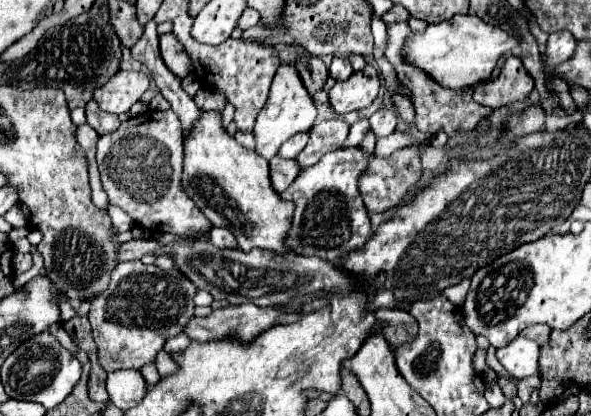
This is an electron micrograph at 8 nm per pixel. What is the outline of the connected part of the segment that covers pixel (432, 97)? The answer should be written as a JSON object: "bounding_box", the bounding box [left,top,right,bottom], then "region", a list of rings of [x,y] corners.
{"bounding_box":[386,23,492,137],"region":[[[396,23],[396,25],[388,25],[388,45],[386,45],[386,59],[394,65],[398,79],[402,81],[402,85],[406,85],[412,91],[412,103],[416,109],[416,127],[426,133],[426,135],[436,135],[438,131],[444,129],[444,133],[448,137],[460,133],[460,135],[468,135],[472,133],[472,129],[476,127],[476,123],[484,117],[490,115],[492,109],[478,105],[472,99],[472,89],[464,89],[464,91],[452,91],[446,89],[442,85],[438,85],[430,75],[426,75],[424,71],[416,69],[414,65],[410,65],[404,57],[402,57],[402,47],[406,43],[406,39],[412,35],[412,29],[406,23]]]}

